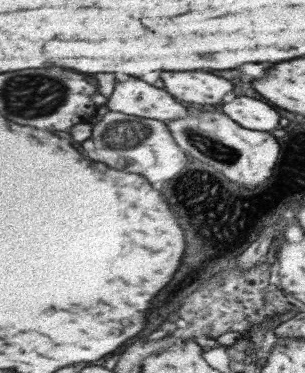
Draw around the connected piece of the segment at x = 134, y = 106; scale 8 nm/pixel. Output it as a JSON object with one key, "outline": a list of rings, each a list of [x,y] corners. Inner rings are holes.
{"outline":[[[129,78],[125,82],[117,82],[113,94],[106,102],[107,108],[111,112],[123,112],[132,117],[155,118],[164,123],[180,119],[188,115],[185,105],[179,104],[174,96],[157,90],[155,86],[139,80],[139,78]]]}

